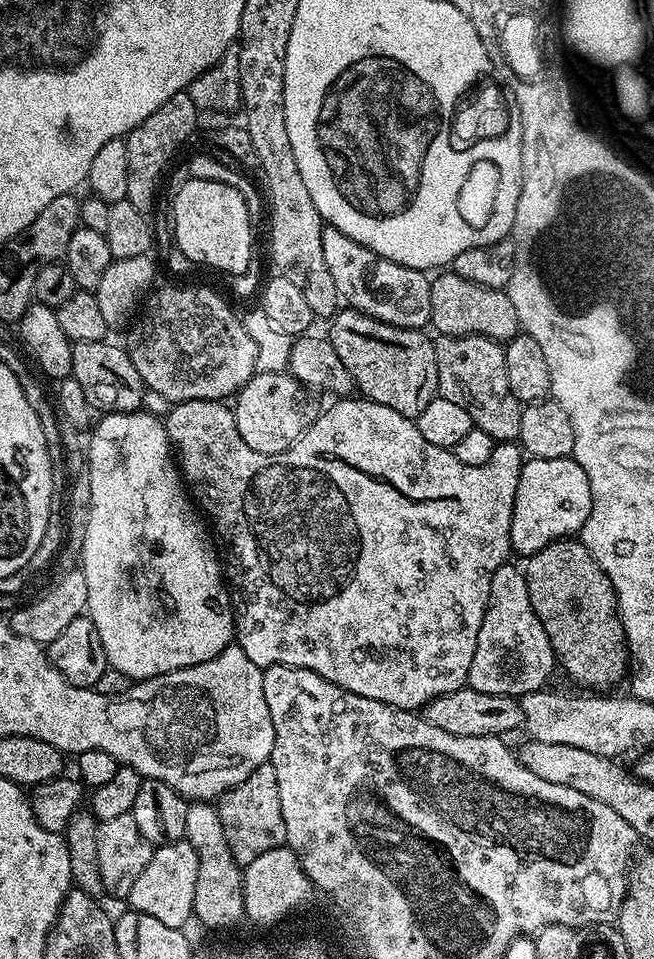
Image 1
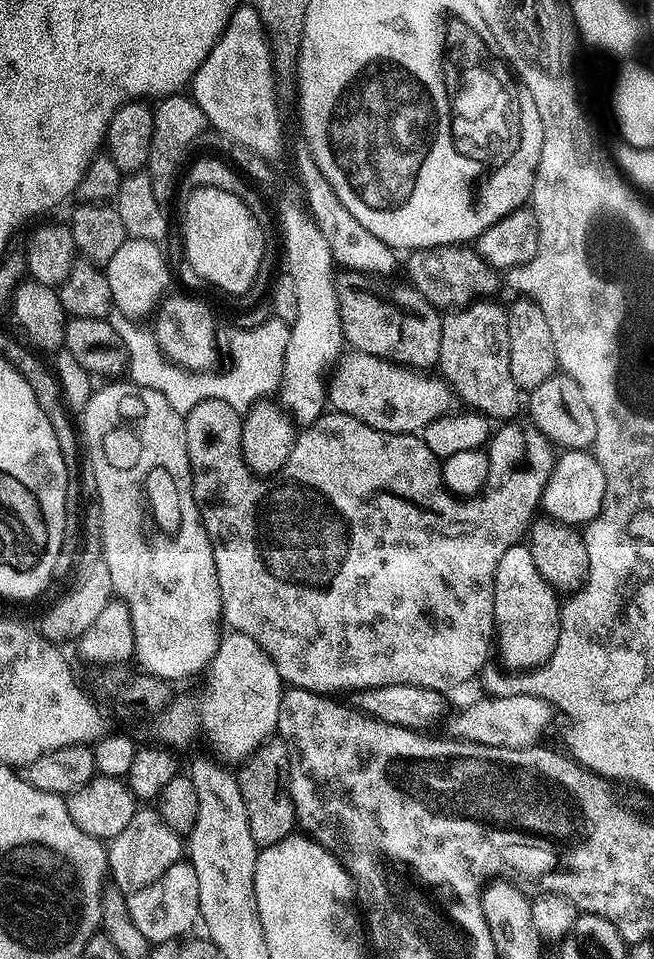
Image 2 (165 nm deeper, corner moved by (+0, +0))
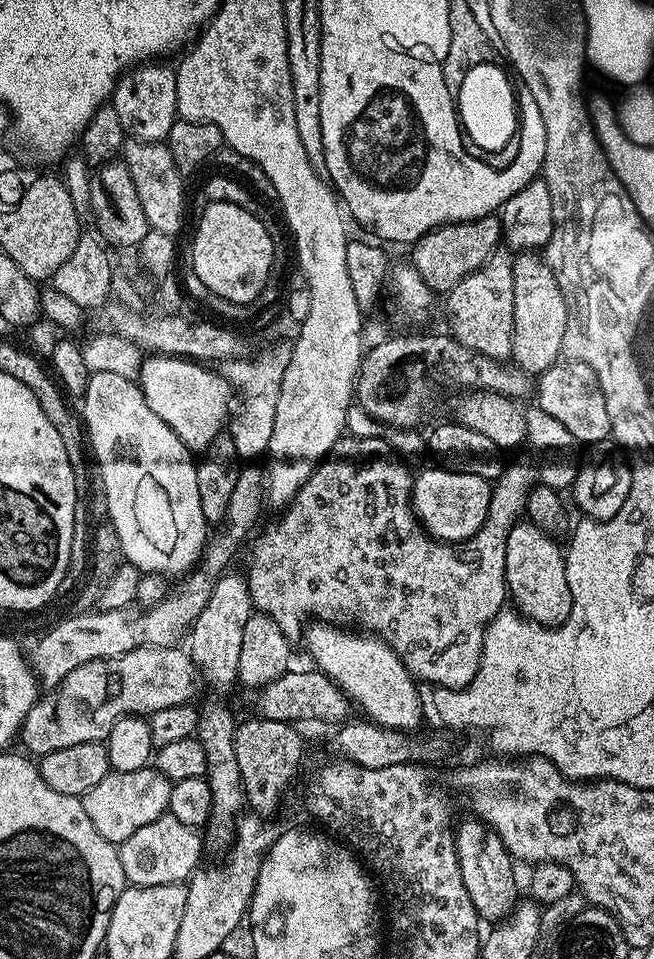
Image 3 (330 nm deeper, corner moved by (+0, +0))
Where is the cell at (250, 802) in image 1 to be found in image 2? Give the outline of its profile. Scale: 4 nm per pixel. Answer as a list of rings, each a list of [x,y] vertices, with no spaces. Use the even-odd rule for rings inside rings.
[[[272,738],[260,745],[247,760],[243,761],[241,772],[238,772],[242,802],[246,804],[246,818],[250,822],[250,838],[254,838],[257,849],[269,848],[293,835],[297,827],[296,811],[292,795],[288,789],[288,775],[292,772],[290,749],[283,739]]]

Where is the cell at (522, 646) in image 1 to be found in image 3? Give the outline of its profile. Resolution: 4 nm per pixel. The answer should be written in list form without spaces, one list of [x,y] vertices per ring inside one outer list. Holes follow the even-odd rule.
[[[515,524],[506,538],[506,570],[508,594],[515,611],[525,620],[544,628],[558,628],[570,618],[572,595],[568,585],[568,566],[565,553],[555,544],[553,533],[542,531],[537,524]]]

